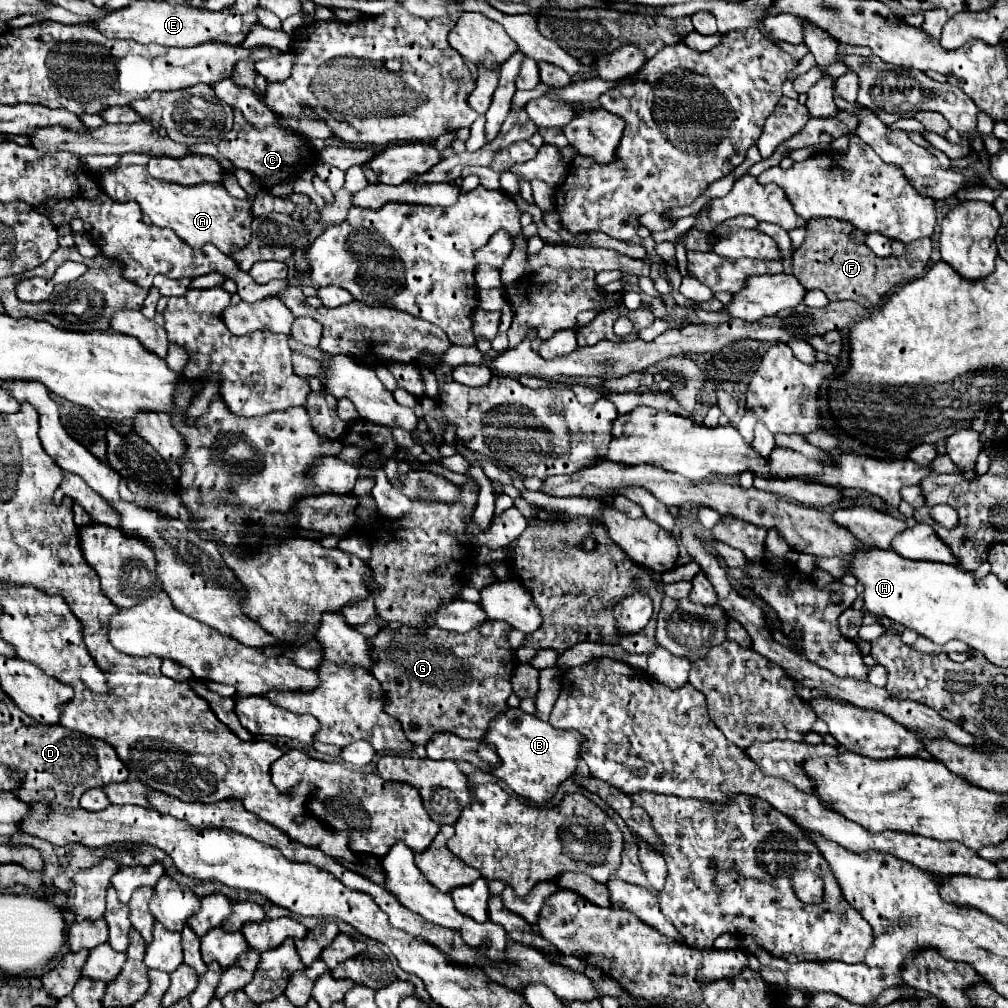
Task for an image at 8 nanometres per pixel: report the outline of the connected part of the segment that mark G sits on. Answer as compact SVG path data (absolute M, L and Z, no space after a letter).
M388 622L378 634L370 636L370 658L374 660L370 672L382 684L386 692L386 712L398 718L406 738L412 744L426 744L434 732L452 732L460 738L482 738L488 730L488 722L506 712L506 700L512 694L510 676L514 670L514 652L506 642L506 630L510 624L492 622L480 624L474 632L458 634L438 628L410 628L408 624Z

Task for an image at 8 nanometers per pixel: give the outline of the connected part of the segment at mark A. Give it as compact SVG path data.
M122 166L116 170L100 170L100 184L104 192L114 202L136 200L144 214L150 216L152 224L166 226L174 230L192 248L202 248L202 244L216 244L222 252L232 254L238 248L246 248L252 236L252 212L248 200L238 200L228 194L222 184L194 184L182 186L164 180L150 178L144 166Z

